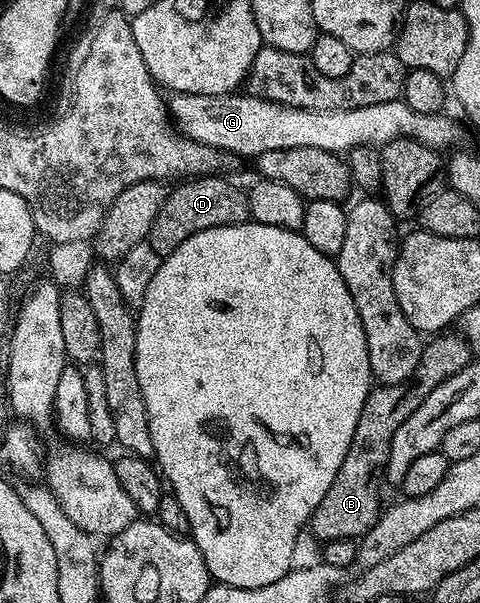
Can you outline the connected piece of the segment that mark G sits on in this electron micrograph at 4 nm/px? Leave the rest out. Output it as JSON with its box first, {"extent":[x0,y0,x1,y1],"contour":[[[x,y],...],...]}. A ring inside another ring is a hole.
{"extent":[168,93,462,157],"contour":[[[174,93],[169,96],[168,110],[171,120],[187,139],[228,151],[235,157],[257,157],[274,149],[296,149],[298,146],[346,153],[350,148],[360,145],[381,149],[397,139],[415,139],[436,152],[446,153],[457,148],[462,139],[461,125],[456,120],[449,119],[446,113],[416,113],[416,109],[412,109],[401,99],[384,101],[384,105],[364,105],[364,109],[313,111],[285,107],[267,99],[257,99],[249,93]]]}

